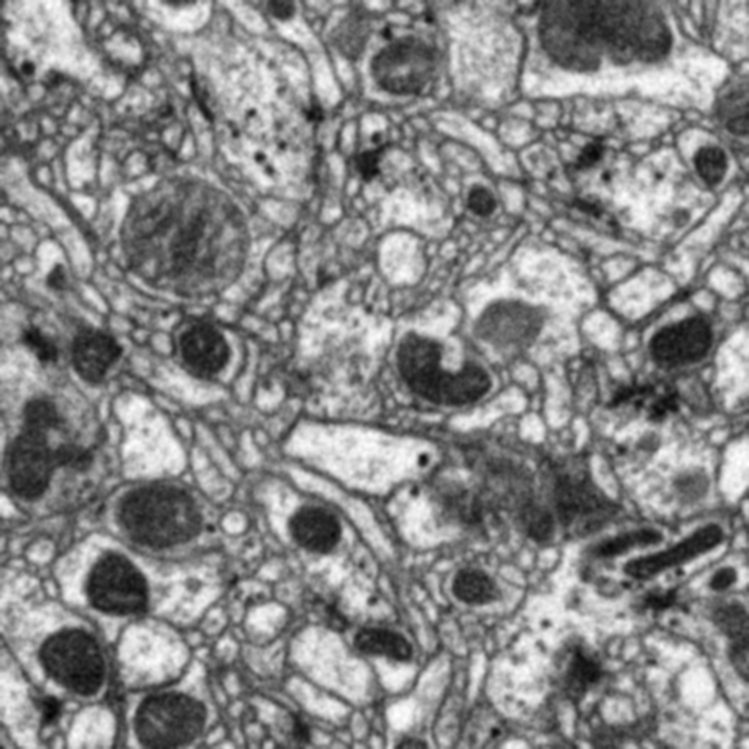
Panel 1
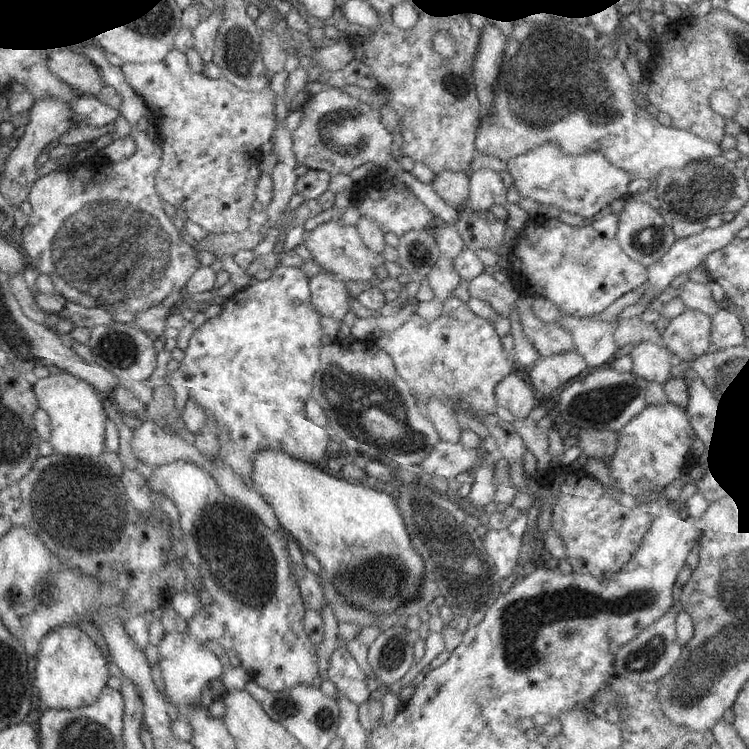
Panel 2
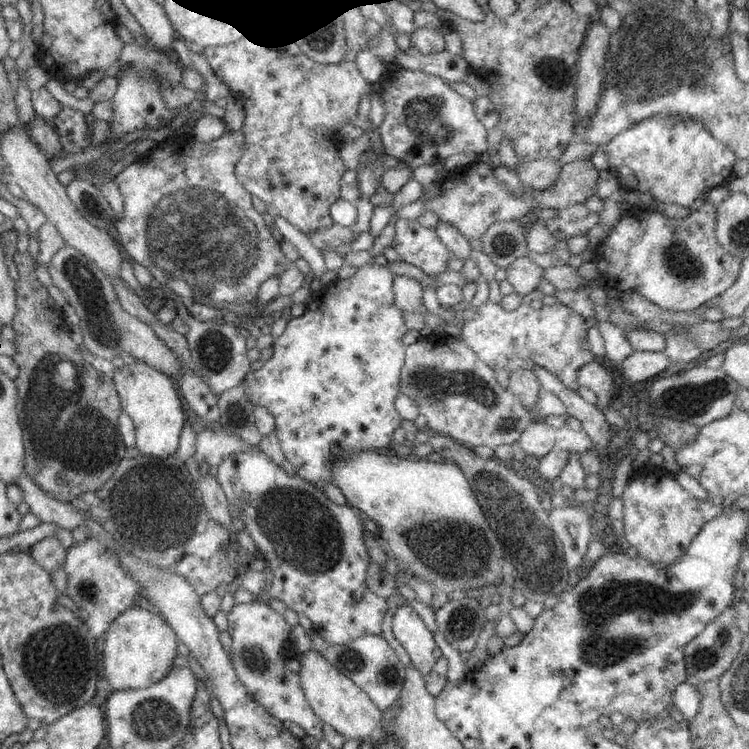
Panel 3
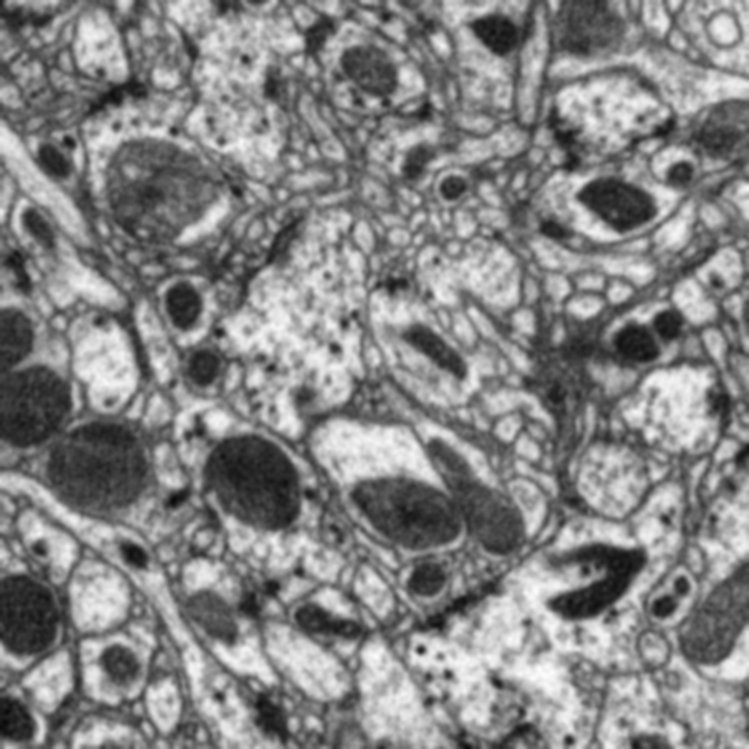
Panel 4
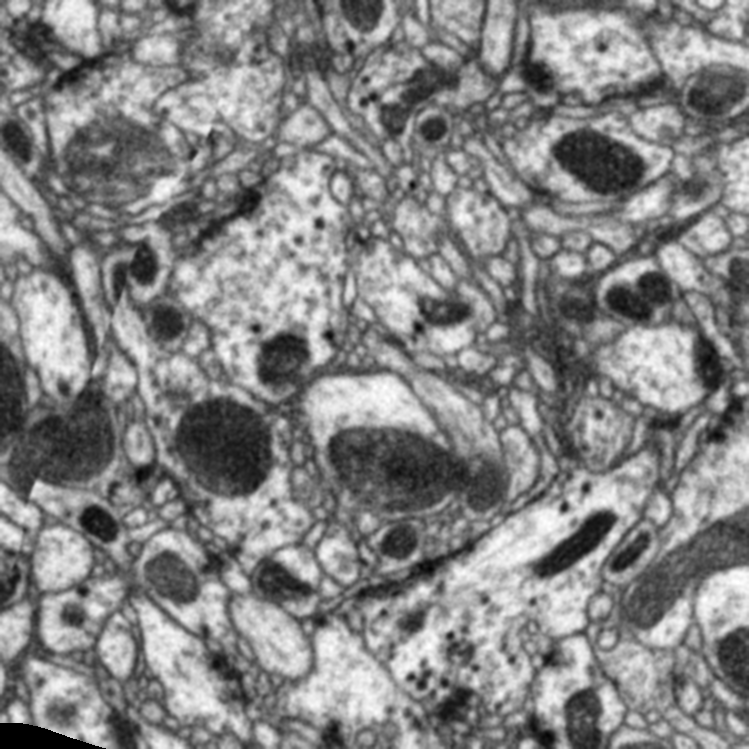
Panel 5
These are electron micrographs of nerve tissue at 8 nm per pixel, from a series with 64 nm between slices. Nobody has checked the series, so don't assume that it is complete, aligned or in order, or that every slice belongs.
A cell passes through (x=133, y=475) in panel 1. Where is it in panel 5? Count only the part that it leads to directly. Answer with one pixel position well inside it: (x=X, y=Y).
(x=55, y=333)

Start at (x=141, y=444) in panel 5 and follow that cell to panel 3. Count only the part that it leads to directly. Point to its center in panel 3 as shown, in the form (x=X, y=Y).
(x=216, y=501)

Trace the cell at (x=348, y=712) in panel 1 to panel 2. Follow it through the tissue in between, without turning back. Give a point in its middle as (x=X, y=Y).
(x=186, y=665)

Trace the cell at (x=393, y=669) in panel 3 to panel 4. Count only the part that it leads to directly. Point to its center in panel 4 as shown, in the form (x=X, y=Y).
(x=331, y=616)

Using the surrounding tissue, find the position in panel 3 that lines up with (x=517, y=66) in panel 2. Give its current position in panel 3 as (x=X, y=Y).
(x=619, y=49)

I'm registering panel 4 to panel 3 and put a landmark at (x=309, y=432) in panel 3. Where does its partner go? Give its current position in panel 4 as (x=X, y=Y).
(x=281, y=381)

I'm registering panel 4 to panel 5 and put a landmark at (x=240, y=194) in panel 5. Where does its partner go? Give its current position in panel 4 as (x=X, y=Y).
(x=269, y=242)

